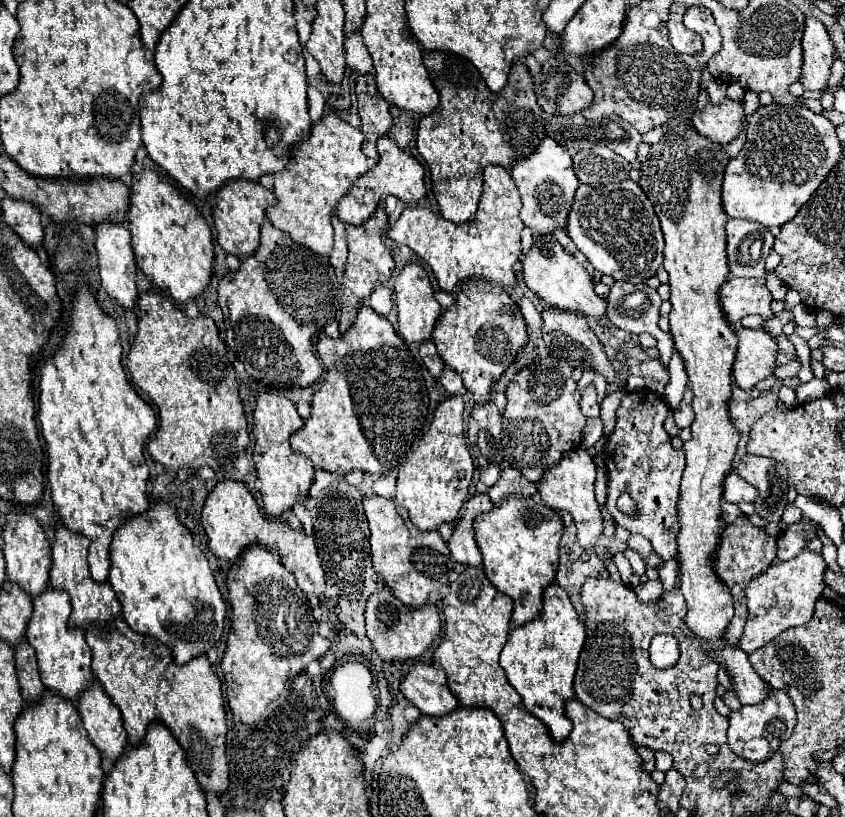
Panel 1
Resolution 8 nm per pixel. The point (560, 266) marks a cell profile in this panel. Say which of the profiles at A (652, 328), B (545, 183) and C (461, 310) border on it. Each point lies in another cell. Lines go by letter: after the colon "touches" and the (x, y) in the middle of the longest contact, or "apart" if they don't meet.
A: touches (607, 307)
B: touches (543, 235)
C: apart

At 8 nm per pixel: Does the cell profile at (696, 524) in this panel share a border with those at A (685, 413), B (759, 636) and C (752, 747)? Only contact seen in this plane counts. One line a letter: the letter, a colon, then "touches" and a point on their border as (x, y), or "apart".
A: touches (693, 415)
B: touches (743, 649)
C: touches (760, 701)

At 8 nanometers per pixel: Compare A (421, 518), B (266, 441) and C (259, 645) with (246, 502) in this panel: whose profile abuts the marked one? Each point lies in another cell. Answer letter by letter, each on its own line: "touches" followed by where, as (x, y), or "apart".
A: apart
B: touches (267, 515)
C: touches (280, 561)

